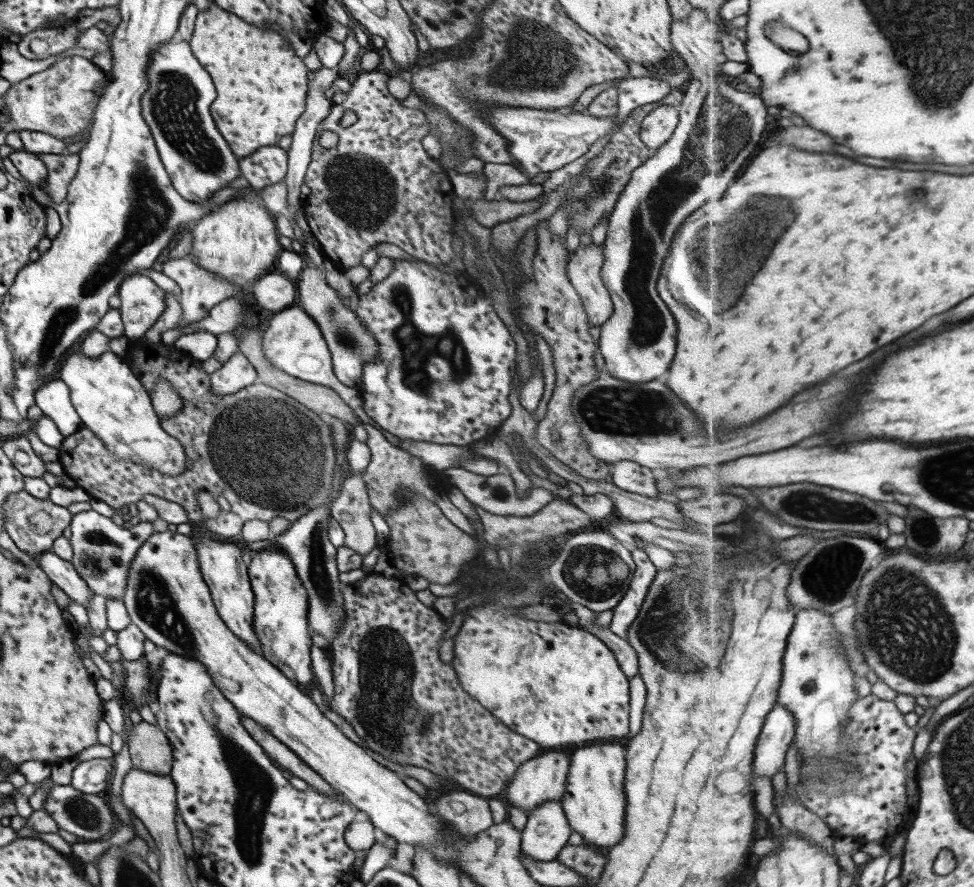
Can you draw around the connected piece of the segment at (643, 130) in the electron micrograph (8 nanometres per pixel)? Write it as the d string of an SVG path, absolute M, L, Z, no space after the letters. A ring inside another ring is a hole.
M659 105L650 110L638 125L637 134L647 148L656 150L667 142L678 121L678 110L671 105Z

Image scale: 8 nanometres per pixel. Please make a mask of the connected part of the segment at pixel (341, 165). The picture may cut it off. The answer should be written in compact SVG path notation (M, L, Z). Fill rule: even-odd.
M380 71L356 73L350 79L345 100L341 104L331 104L327 116L317 125L318 134L323 130L335 132L337 143L325 149L317 142L318 136L314 138L303 178L309 195L303 199L302 214L323 257L341 270L359 266L361 255L381 242L401 246L403 252L431 265L447 265L456 258L451 249L455 194L445 170L425 153L421 145L421 139L430 128L421 110L403 106L387 91L387 79L388 76ZM346 110L357 114L357 122L347 128L339 128L337 121Z

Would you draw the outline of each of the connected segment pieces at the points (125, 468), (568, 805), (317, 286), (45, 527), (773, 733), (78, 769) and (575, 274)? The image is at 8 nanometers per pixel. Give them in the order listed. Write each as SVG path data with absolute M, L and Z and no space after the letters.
M130 340L122 359L138 377L146 393L152 392L156 380L162 378L179 395L182 400L180 411L169 418L159 419L159 422L162 430L183 447L186 465L180 475L170 477L135 464L131 459L116 459L90 428L81 425L62 440L58 448L58 462L64 475L75 482L77 488L83 489L88 498L101 500L107 506L123 511L135 509L144 494L153 494L179 504L187 512L187 500L193 500L196 510L195 495L199 489L203 489L216 498L222 496L227 502L227 508L216 517L205 520L204 527L209 532L214 532L214 536L219 539L229 540L239 534L247 521L262 520L268 523L271 518L281 516L292 523L305 512L323 504L333 494L333 482L337 481L334 474L336 456L330 428L324 416L309 410L279 389L257 381L235 394L214 395L209 380L210 374L201 369L201 361L161 342L147 344Z
M619 741L591 743L579 746L571 756L564 793L560 798L565 818L571 830L582 836L583 843L591 845L604 853L622 839L624 831L624 808L626 805L623 790L623 782L625 782L624 747Z
M300 251L305 263L296 283L297 305L301 307L319 327L327 348L330 350L332 371L336 379L349 388L360 388L362 366L367 361L378 361L378 344L362 324L362 320L351 309L344 307L337 292L325 281L324 273L317 271L307 255Z
M23 489L5 497L1 505L2 528L10 536L15 546L35 560L38 554L49 551L53 541L61 536L63 528L69 526L72 514L65 507L53 504L49 499L41 500Z
M779 703L767 716L765 727L759 738L755 778L761 775L769 776L772 780L772 777L785 766L785 756L787 756L789 745L796 737L796 728L793 714Z
M107 758L77 761L69 786L75 791L95 795L110 785L113 770Z
M591 242L579 245L566 264L567 278L581 300L590 327L602 325L612 313L612 303L600 276L603 257L602 245Z

